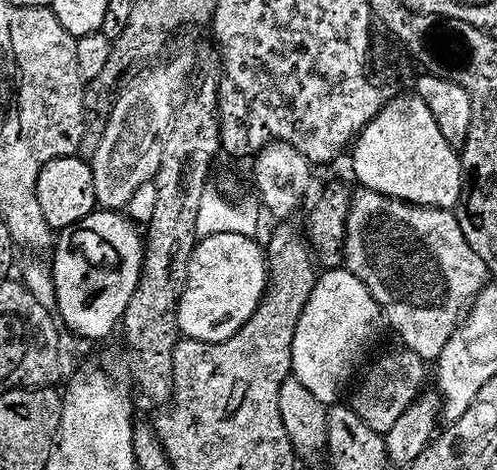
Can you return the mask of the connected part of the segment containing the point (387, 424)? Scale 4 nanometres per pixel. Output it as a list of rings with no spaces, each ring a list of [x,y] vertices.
[[[409,350],[390,352],[370,373],[365,373],[366,381],[357,385],[358,393],[354,396],[352,407],[357,414],[372,430],[386,434],[392,430],[404,412],[415,404],[427,387],[426,368],[427,361],[420,358],[420,354]]]

